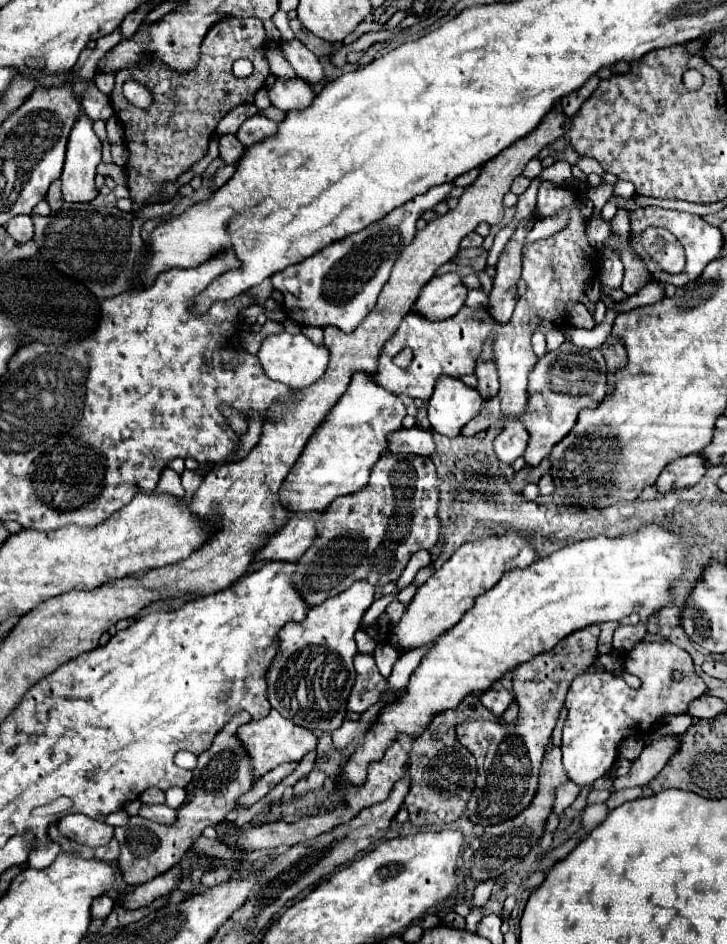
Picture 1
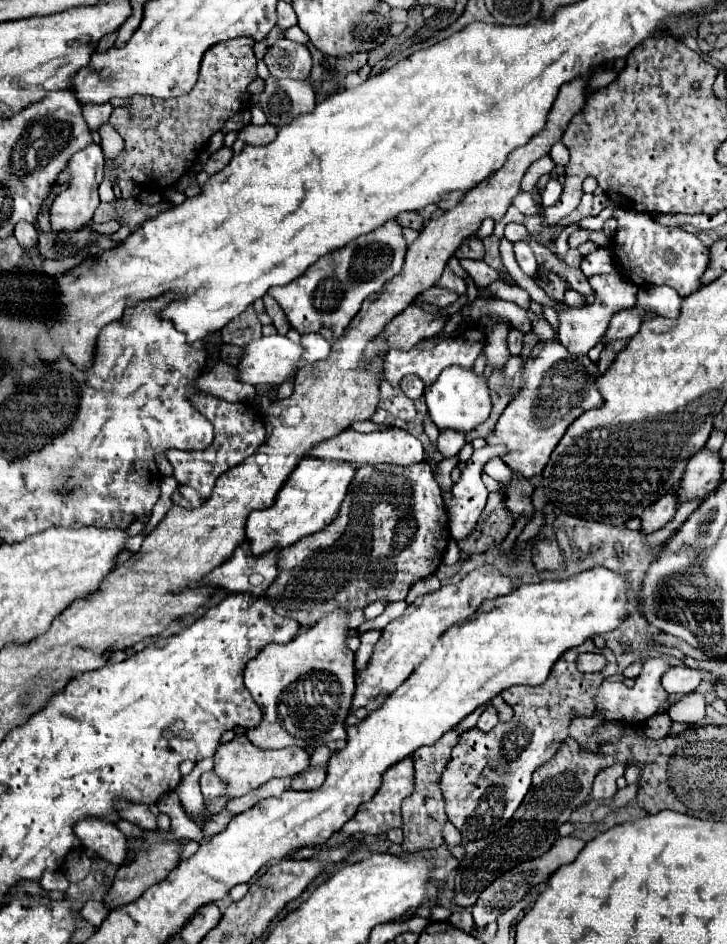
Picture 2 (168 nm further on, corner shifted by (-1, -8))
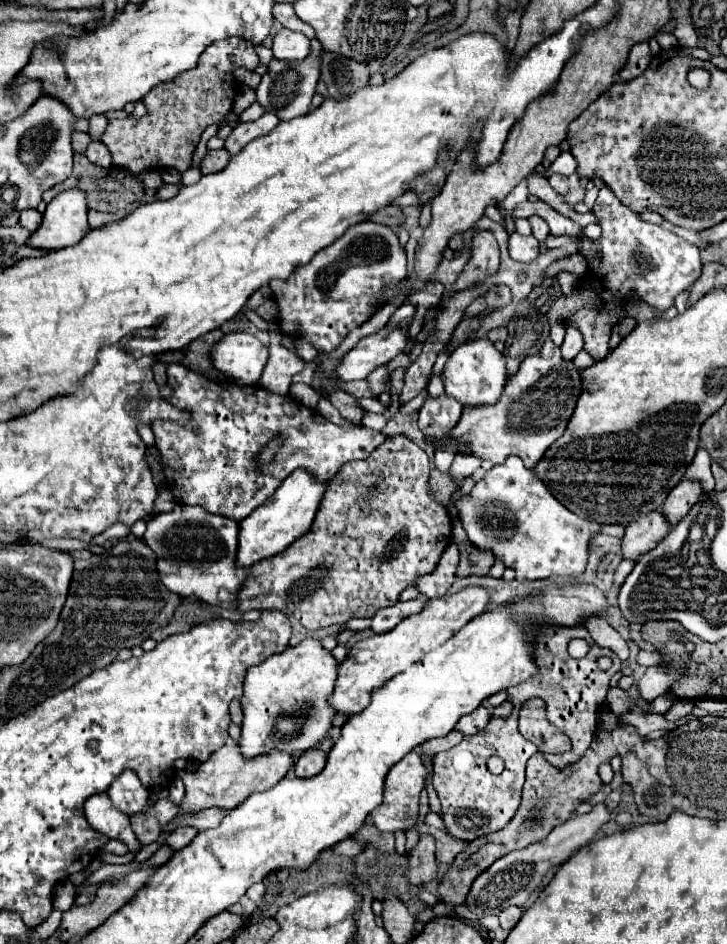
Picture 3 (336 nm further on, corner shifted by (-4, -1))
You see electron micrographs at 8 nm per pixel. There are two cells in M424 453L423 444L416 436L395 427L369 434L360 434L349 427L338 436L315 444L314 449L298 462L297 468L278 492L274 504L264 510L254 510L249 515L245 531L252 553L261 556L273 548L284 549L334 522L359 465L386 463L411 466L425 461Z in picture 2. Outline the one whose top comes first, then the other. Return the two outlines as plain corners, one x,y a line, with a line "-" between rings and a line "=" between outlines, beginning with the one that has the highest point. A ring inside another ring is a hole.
349,427
338,436
315,444
314,449
310,450
307,456
315,456
318,459
328,461
348,461
359,465
386,463
396,464
397,466
411,466
411,464
425,461
424,453
422,442
404,429
393,427
393,429
381,432
374,431
369,434
360,434
360,432
356,432
352,427
=
307,455
302,458
278,492
274,504
249,515
245,531
252,553
261,556
273,548
284,549
334,522
358,468
359,464
348,461
328,461

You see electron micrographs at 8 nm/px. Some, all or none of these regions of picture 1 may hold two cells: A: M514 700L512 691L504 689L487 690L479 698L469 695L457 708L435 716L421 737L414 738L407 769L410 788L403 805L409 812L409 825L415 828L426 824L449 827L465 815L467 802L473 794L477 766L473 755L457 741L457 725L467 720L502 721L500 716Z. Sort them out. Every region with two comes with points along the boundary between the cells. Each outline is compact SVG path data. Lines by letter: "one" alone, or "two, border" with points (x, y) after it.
A: two, border (477, 700), (488, 708), (499, 717)

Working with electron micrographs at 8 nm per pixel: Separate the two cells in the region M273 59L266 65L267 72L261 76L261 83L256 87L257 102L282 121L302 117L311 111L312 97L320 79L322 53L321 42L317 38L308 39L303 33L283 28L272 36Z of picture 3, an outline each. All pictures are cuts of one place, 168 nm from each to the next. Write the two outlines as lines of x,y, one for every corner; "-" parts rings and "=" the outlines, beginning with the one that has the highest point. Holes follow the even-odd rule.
283,28
272,36
273,57
280,61
304,61
310,52
310,39
303,33
=
317,38
310,39
309,56
304,61
287,62
275,58
266,65
267,72
261,76
261,83
256,87
257,102
282,121
289,121
295,117
302,117
311,111
312,97
315,95
316,86
320,79
322,53
321,42

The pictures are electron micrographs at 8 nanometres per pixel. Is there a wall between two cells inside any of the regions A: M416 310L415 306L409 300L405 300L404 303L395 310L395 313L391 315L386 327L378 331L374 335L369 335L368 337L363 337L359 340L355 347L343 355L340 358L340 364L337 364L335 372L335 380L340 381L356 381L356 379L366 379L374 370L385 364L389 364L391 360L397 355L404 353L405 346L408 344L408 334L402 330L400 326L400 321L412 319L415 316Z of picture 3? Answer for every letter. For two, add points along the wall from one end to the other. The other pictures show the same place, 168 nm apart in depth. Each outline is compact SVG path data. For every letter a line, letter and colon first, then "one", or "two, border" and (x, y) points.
A: one

